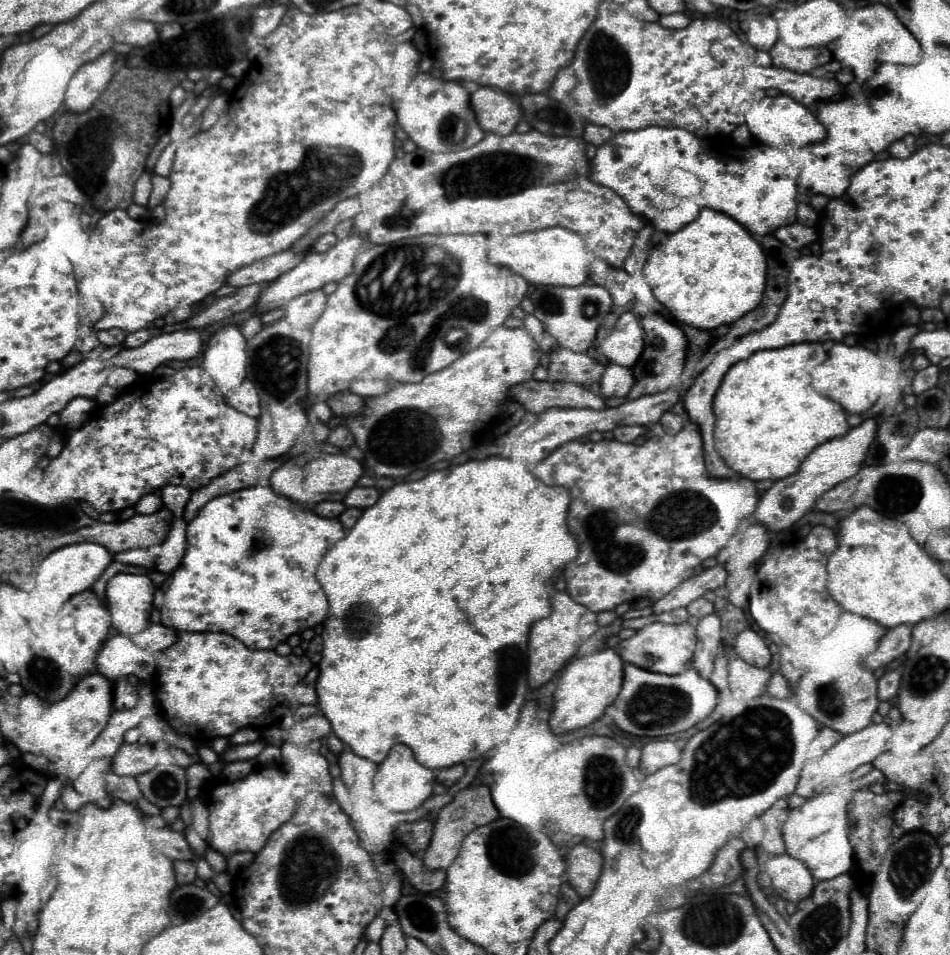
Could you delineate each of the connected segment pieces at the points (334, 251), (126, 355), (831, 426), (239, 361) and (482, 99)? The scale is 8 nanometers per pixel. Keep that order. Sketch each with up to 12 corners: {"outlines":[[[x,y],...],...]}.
{"outlines":[[[356,233],[330,251],[310,251],[258,299],[258,311],[342,281],[364,239]],[[200,331],[162,333],[136,349],[122,349],[112,365],[140,377],[164,361],[198,355]],[[820,343],[756,351],[714,397],[716,451],[784,479],[850,429]],[[236,325],[210,337],[202,369],[220,391],[246,379],[246,339]],[[480,87],[470,95],[478,125],[510,135],[522,107],[508,93]]]}

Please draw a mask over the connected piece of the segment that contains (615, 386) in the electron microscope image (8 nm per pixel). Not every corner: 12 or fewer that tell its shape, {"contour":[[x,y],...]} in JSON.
{"contour":[[612,363],[602,375],[602,397],[626,397],[636,379]]}

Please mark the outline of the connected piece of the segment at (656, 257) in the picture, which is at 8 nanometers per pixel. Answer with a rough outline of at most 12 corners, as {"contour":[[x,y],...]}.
{"contour":[[702,209],[652,247],[644,273],[678,323],[754,311],[762,245]]}

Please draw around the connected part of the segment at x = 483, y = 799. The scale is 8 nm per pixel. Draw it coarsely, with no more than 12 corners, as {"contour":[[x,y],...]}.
{"contour":[[488,785],[456,793],[440,809],[424,851],[426,869],[446,869],[476,827],[496,821]]}

